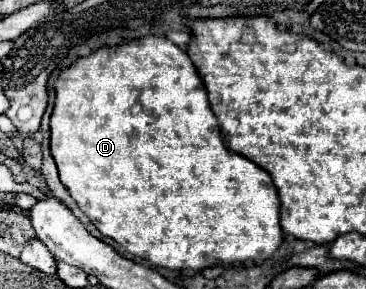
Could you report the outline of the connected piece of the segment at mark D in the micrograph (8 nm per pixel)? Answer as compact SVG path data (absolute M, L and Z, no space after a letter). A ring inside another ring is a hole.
M146 36L140 40L132 40L126 44L120 44L114 52L92 52L90 56L78 58L70 68L60 72L58 80L54 82L56 88L56 104L50 118L50 150L56 160L60 182L68 188L70 196L76 200L78 208L90 218L90 222L108 238L116 240L126 252L148 260L154 266L170 268L170 270L194 270L202 272L204 268L214 266L234 266L234 264L262 264L268 258L274 256L274 252L280 248L284 240L284 232L280 228L280 198L278 190L266 170L262 170L258 164L250 162L248 158L228 150L222 142L218 120L210 108L206 86L196 74L192 60L188 58L186 50L174 46L168 38L162 36Z

